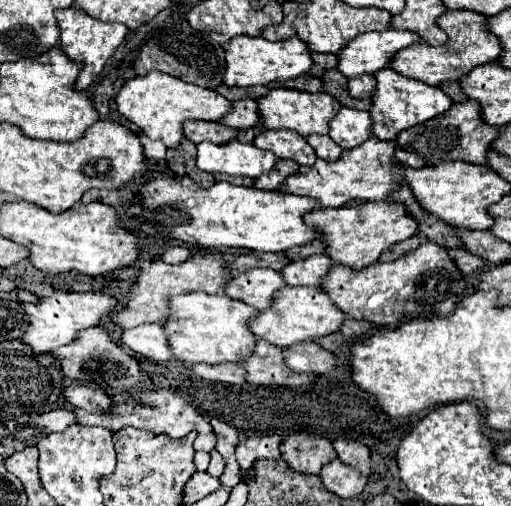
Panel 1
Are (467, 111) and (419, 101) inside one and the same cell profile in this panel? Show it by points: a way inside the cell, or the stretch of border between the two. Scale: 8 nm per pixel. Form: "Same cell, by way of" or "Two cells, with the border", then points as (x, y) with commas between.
Two cells, with the border (395, 140), (403, 129), (414, 127), (429, 119), (433, 119), (433, 117), (438, 117), (440, 114), (448, 111), (452, 104)

